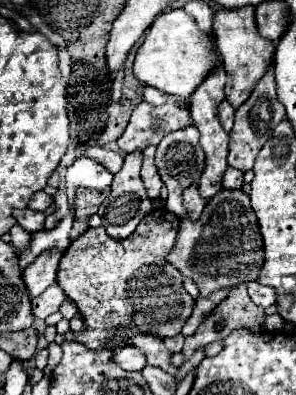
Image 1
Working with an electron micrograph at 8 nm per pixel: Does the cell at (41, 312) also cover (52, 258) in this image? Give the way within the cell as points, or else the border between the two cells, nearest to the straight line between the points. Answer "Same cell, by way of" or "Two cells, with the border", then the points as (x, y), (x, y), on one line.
Two cells, with the border (31, 300), (36, 299), (36, 297), (42, 296), (46, 292), (46, 289), (49, 289), (52, 285), (57, 284)

